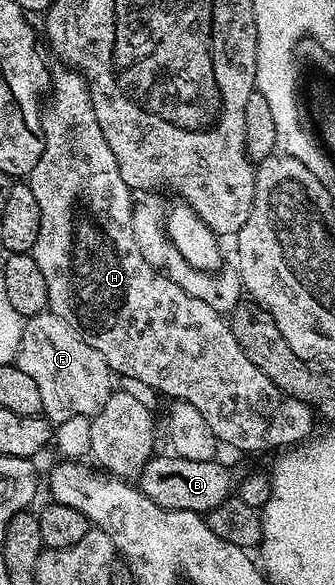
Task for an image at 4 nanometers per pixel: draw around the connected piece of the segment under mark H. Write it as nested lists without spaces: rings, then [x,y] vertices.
[[[61,67],[58,70],[58,73],[52,74],[47,104],[41,115],[41,131],[45,135],[43,155],[39,155],[39,163],[35,163],[33,170],[27,174],[27,183],[35,195],[35,200],[39,202],[39,239],[35,239],[32,255],[35,263],[39,263],[39,271],[43,271],[43,279],[47,279],[48,312],[59,315],[59,319],[67,319],[67,323],[71,323],[71,327],[75,327],[83,335],[83,339],[91,343],[91,347],[95,347],[95,351],[99,351],[103,359],[107,359],[109,368],[114,374],[121,376],[122,373],[123,376],[130,377],[131,380],[138,381],[149,389],[158,389],[173,401],[191,403],[191,407],[195,407],[199,415],[207,419],[207,424],[211,426],[211,431],[215,431],[218,442],[222,446],[230,445],[231,448],[242,449],[245,453],[261,453],[264,449],[281,451],[286,447],[302,444],[313,429],[314,406],[285,394],[263,371],[255,367],[255,363],[247,359],[243,347],[239,347],[233,334],[232,324],[219,311],[215,311],[215,307],[203,303],[203,299],[195,299],[195,295],[187,295],[187,291],[183,291],[183,287],[179,287],[179,283],[175,283],[172,276],[166,275],[162,270],[153,269],[151,263],[143,259],[143,254],[139,252],[139,247],[135,243],[133,230],[135,193],[127,187],[127,183],[123,183],[123,175],[119,175],[119,163],[115,163],[115,155],[111,155],[111,147],[107,147],[107,139],[103,139],[103,127],[99,127],[99,118],[95,115],[95,107],[89,94],[89,85],[80,73],[68,67]]]

